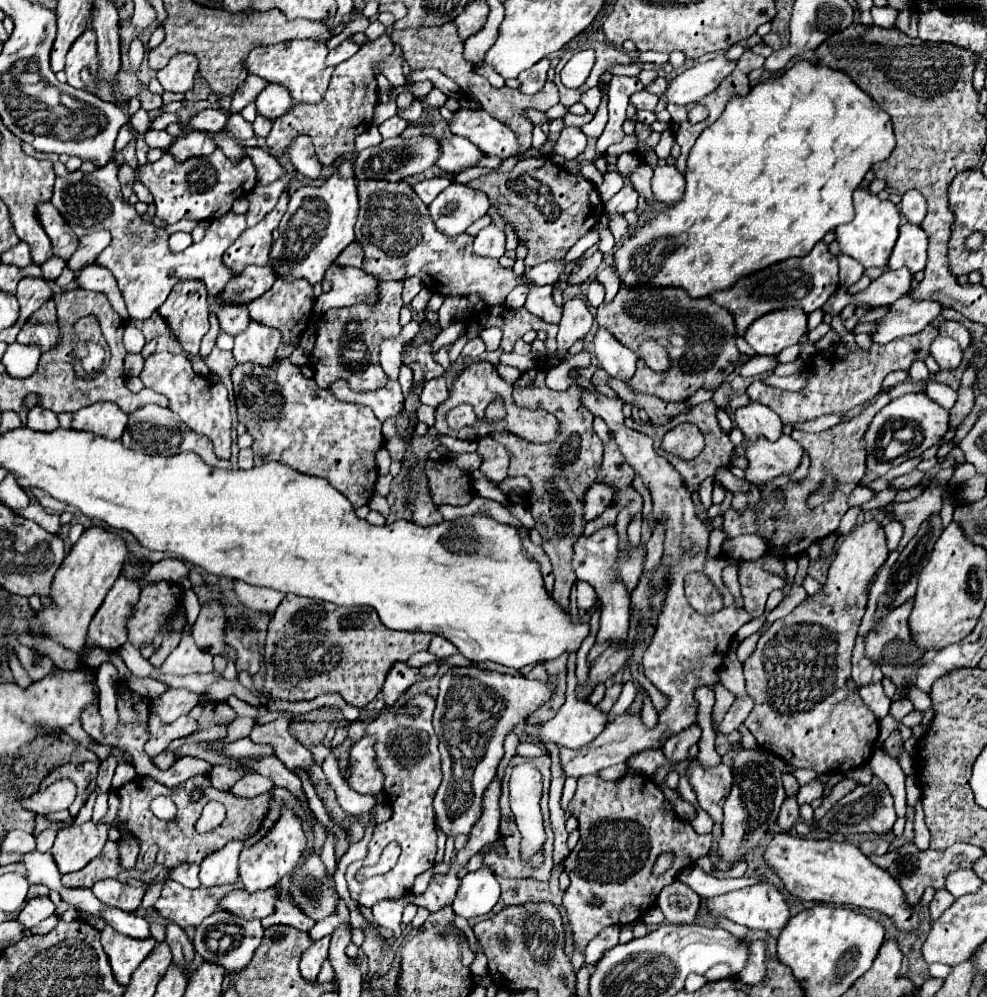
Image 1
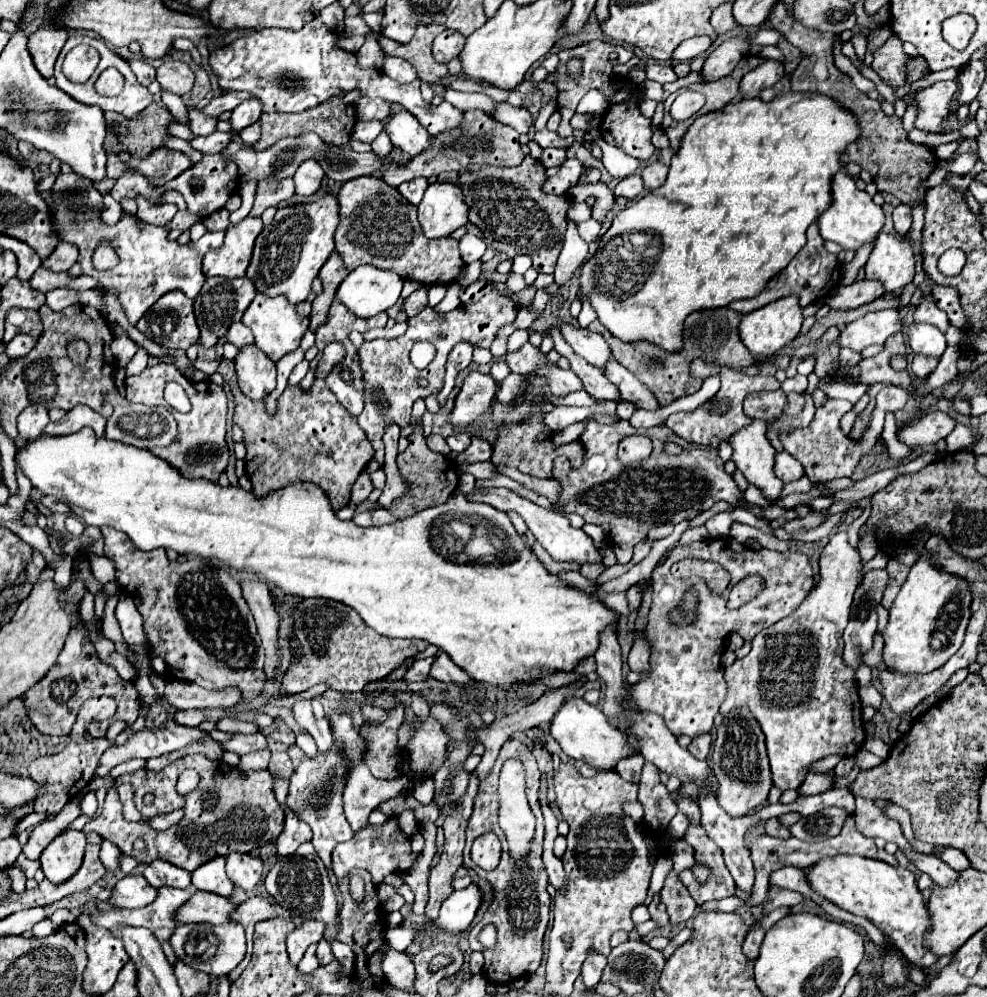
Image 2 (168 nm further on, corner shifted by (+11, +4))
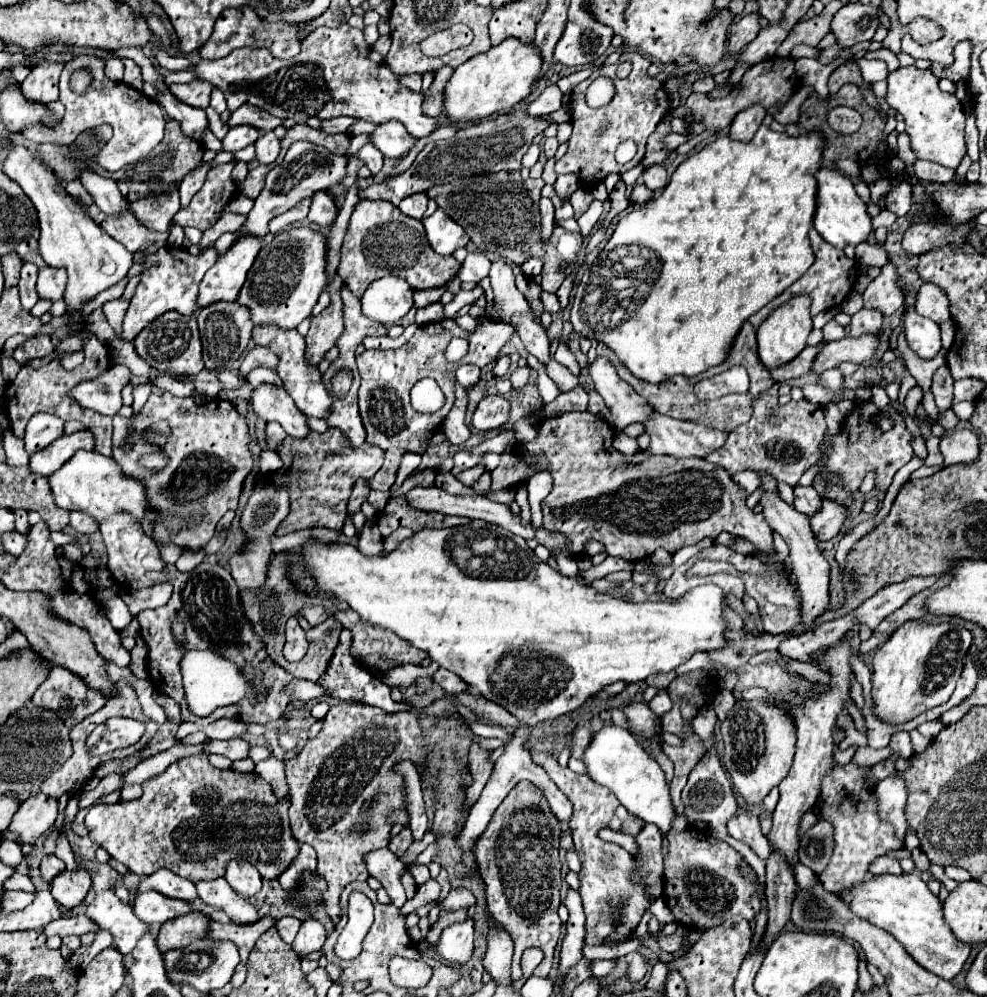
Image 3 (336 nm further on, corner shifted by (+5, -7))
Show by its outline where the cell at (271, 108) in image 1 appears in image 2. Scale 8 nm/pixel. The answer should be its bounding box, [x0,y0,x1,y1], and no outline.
[230,98,262,132]

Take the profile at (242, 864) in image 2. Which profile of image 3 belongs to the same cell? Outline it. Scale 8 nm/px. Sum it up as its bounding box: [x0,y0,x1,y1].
[226,861,262,897]

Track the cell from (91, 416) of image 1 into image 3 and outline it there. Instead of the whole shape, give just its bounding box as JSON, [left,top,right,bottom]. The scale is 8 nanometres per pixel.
[30,429,96,477]

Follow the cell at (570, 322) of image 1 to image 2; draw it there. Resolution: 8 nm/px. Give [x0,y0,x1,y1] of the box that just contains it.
[560,324,612,372]

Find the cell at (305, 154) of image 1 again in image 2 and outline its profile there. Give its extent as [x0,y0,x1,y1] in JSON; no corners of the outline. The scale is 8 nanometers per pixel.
[294,160,324,196]

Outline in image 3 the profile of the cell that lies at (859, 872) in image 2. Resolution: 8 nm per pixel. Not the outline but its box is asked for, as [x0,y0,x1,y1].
[848,873,970,981]

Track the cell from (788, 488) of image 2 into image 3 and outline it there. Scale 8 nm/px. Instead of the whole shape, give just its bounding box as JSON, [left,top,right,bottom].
[810,499,848,541]

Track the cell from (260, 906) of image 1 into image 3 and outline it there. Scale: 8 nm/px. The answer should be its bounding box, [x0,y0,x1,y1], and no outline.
[156,911,212,953]

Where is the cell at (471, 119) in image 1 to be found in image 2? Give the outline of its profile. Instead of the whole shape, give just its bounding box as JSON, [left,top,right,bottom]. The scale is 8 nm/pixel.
[210,16,462,136]

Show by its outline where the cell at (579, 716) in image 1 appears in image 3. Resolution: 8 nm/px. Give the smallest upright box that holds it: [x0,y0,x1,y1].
[582,725,674,833]

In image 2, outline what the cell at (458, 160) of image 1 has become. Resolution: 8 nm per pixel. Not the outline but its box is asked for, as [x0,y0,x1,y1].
[384,110,430,156]

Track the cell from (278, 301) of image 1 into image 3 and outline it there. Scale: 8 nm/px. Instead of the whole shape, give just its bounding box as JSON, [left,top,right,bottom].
[252,323,332,419]

